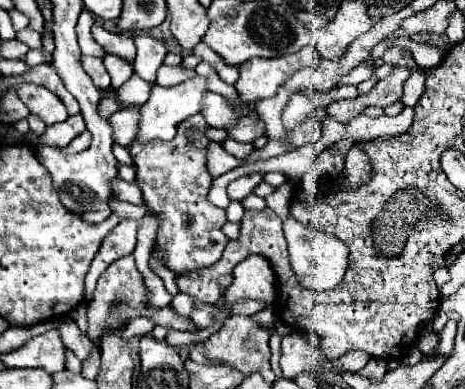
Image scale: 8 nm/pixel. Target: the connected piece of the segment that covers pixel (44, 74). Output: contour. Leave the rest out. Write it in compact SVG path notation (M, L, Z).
M44 62L44 64L32 68L30 72L26 72L22 78L24 78L24 82L42 84L42 86L46 86L48 90L52 90L52 92L64 102L68 114L78 114L78 112L80 112L80 106L78 106L76 98L64 88L64 82L60 80L60 76L58 76L58 72L54 70L52 64L46 64L46 62Z

